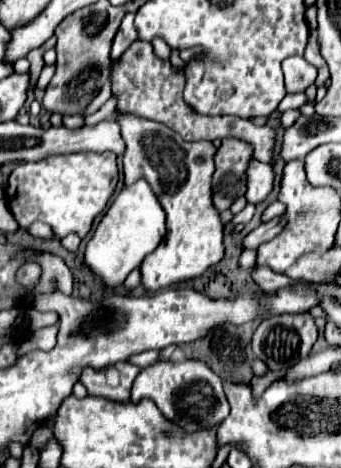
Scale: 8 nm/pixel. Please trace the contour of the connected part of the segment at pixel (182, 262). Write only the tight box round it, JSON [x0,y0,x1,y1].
[116,115,224,291]

